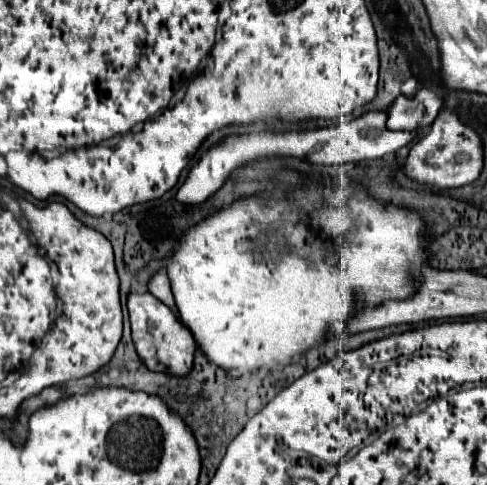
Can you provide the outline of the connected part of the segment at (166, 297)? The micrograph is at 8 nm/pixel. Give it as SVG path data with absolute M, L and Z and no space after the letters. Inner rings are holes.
M160 269L160 271L156 271L156 273L150 277L150 281L148 281L148 291L150 291L156 299L160 299L164 305L168 305L168 307L172 309L172 313L176 315L176 319L182 321L182 319L180 319L180 313L178 313L178 307L176 307L176 303L174 303L174 295L172 295L172 287L170 287L170 279L168 279L166 269Z

